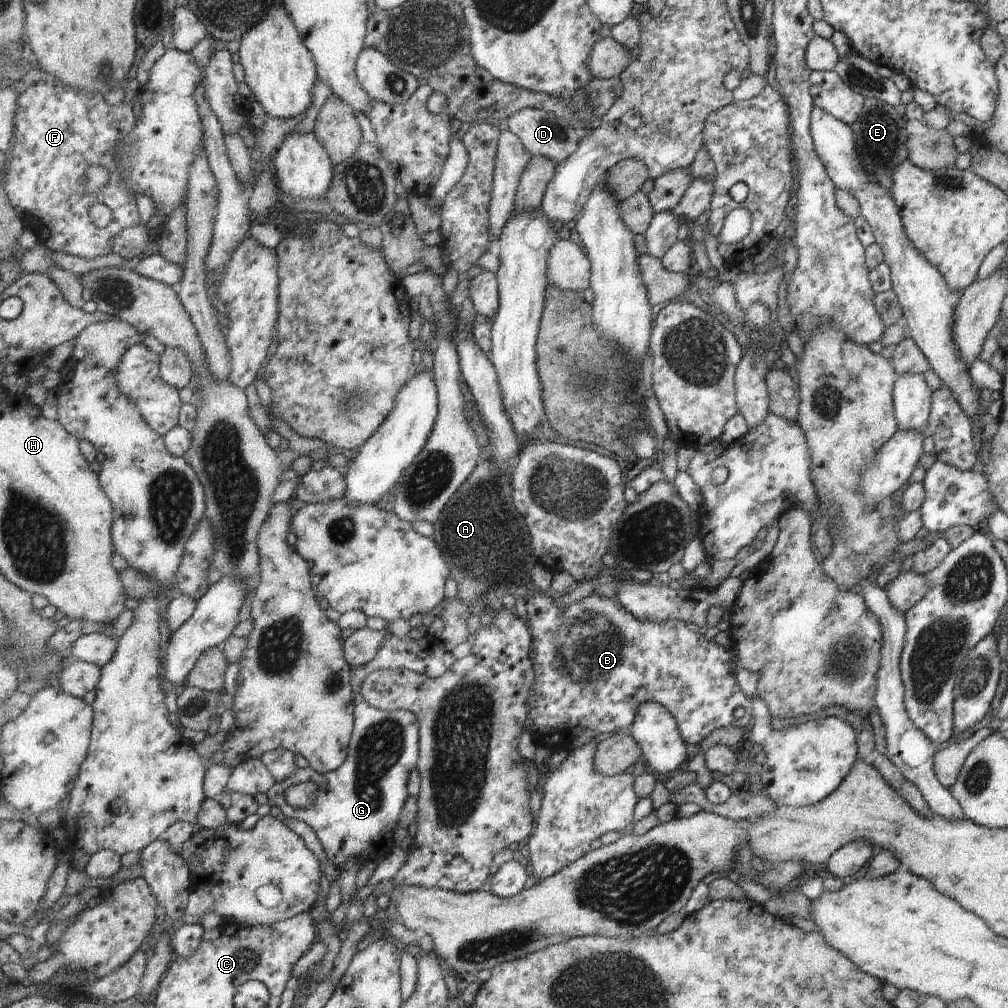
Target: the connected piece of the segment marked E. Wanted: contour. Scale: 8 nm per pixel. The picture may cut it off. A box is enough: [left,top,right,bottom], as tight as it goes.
[849,98,908,194]

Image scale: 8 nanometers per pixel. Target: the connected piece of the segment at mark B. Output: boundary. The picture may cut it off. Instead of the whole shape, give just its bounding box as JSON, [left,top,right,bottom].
[525,590,752,751]

